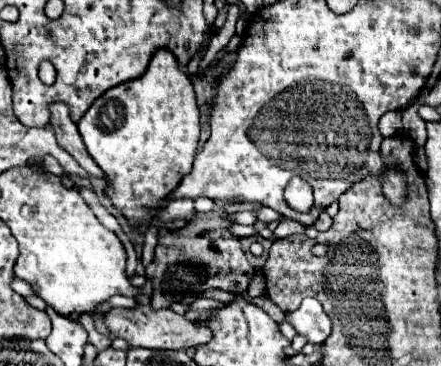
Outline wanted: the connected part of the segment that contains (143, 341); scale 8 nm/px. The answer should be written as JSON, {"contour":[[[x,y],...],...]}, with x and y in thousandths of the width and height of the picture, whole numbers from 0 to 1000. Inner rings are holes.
{"contour":[[[308,833],[304,844],[254,844],[236,861],[236,883],[249,910],[277,921],[295,937],[295,948],[336,948],[336,954],[422,954],[472,937],[476,904],[472,893],[454,893],[440,877],[395,855],[390,844],[345,844],[340,833]]]}

